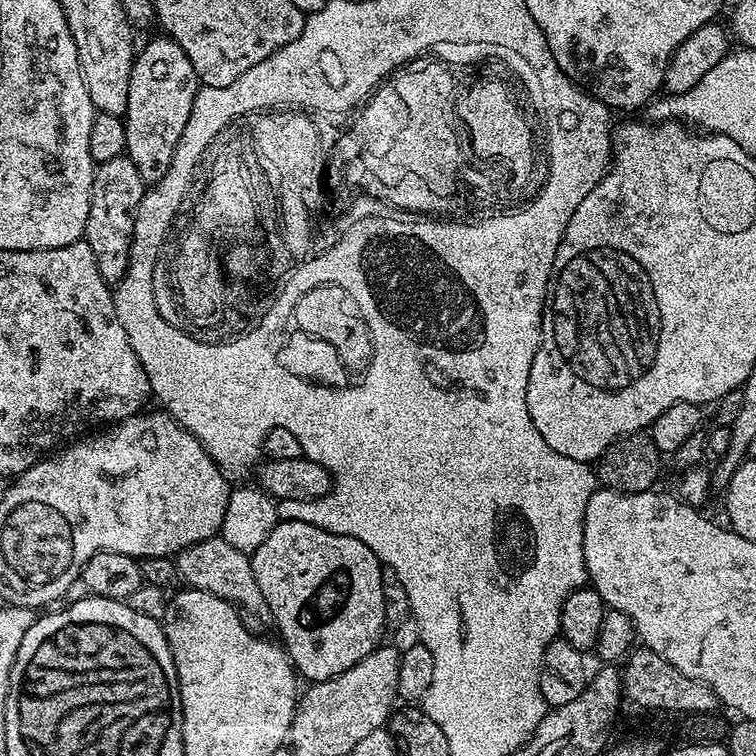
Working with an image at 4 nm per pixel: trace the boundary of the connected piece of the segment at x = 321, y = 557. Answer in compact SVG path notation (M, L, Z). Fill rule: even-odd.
M284 518L274 526L266 540L250 553L250 559L254 578L258 581L258 590L262 590L262 598L266 598L266 606L270 606L271 623L280 631L281 638L279 637L279 639L282 641L284 651L288 654L288 659L292 662L292 667L303 679L305 676L305 681L315 682L334 678L338 674L350 670L350 666L354 666L354 662L362 662L362 658L366 658L366 654L370 654L381 643L380 635L384 632L384 620L386 621L386 597L382 590L382 574L380 573L382 565L379 558L370 550L370 546L358 542L358 538L327 532L309 521L299 518L293 518L293 520Z

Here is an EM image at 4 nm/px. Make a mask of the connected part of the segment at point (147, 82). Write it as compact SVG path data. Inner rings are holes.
M160 34L157 40L150 41L141 52L139 49L135 53L130 70L128 105L122 119L126 126L126 154L146 182L161 180L170 168L178 138L182 138L182 130L186 130L186 122L190 122L190 110L194 106L196 92L201 87L199 78L194 74L194 66L186 56L186 50L182 50L182 46L178 46L178 42L167 35Z

